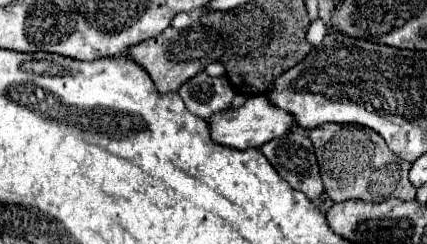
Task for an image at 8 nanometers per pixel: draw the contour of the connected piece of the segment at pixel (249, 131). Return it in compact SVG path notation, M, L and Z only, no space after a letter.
M252 95L238 109L230 107L228 111L222 111L220 115L212 115L212 119L208 119L208 125L210 125L210 137L214 143L234 147L234 149L248 149L248 147L260 147L276 137L286 135L286 131L294 127L294 121L290 113L270 105L264 95Z

